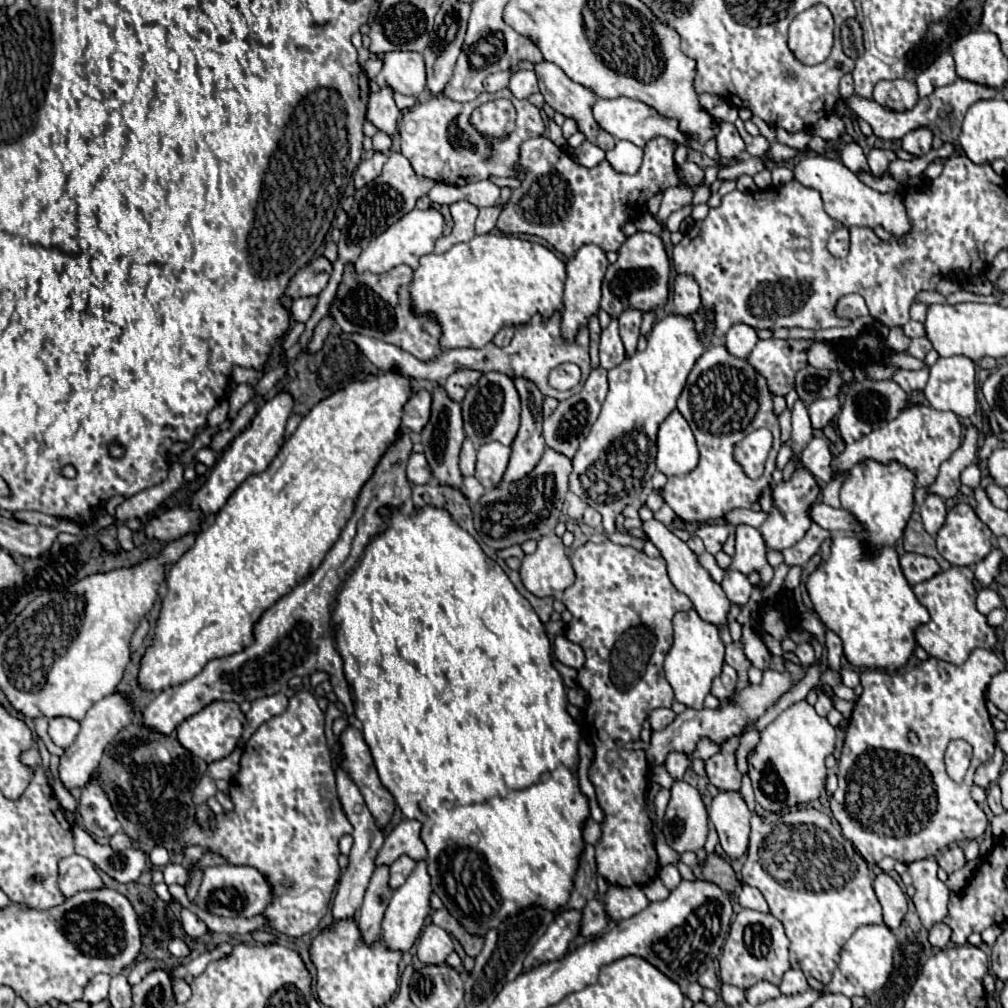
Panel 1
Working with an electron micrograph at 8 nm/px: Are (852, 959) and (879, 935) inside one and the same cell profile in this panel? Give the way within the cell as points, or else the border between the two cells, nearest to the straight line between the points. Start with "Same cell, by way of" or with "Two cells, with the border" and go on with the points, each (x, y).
Same cell, by way of (863, 944)

